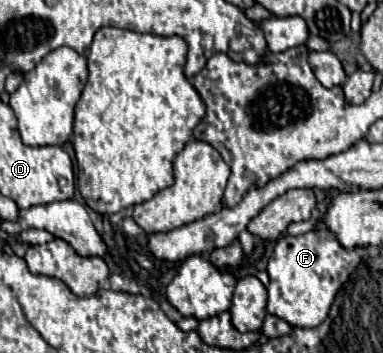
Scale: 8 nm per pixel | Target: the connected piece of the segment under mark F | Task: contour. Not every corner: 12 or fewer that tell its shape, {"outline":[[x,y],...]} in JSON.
{"outline":[[321,227],[277,239],[267,311],[317,327],[367,259]]}

